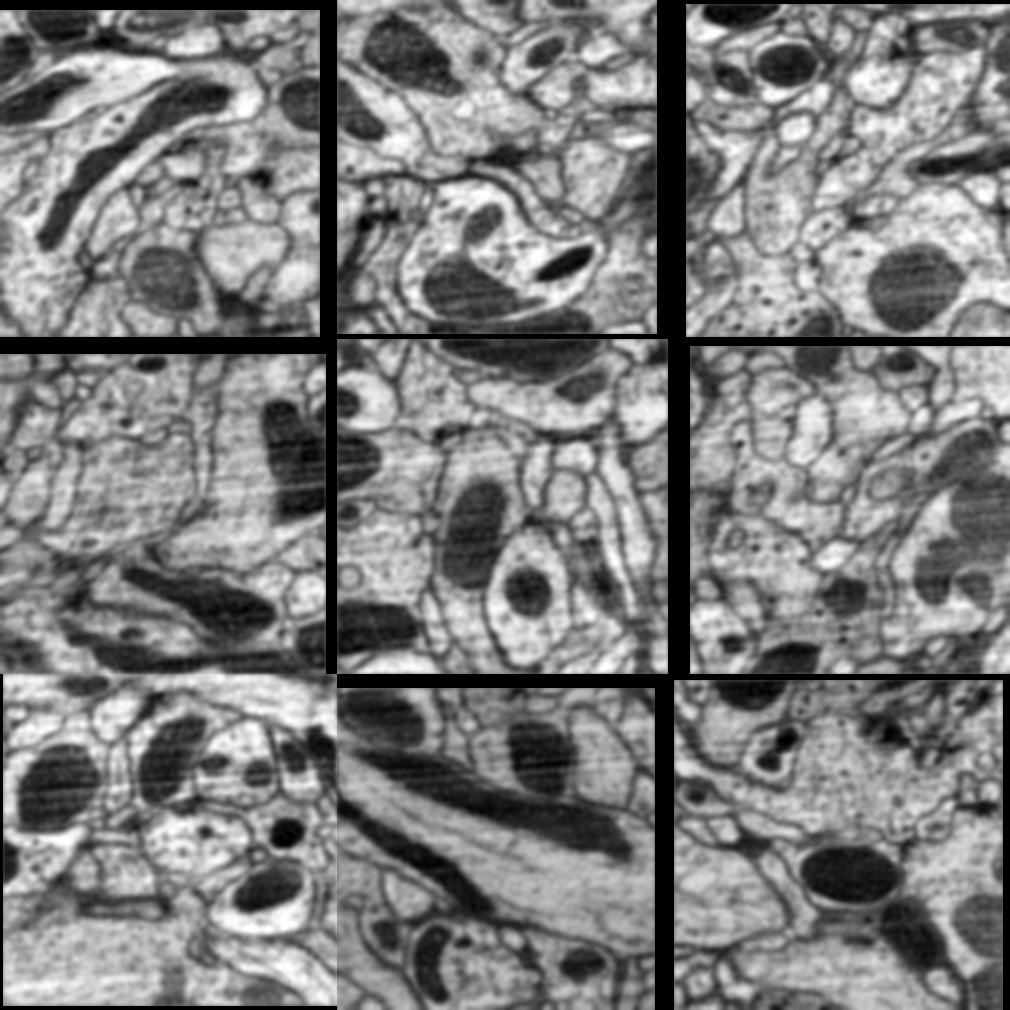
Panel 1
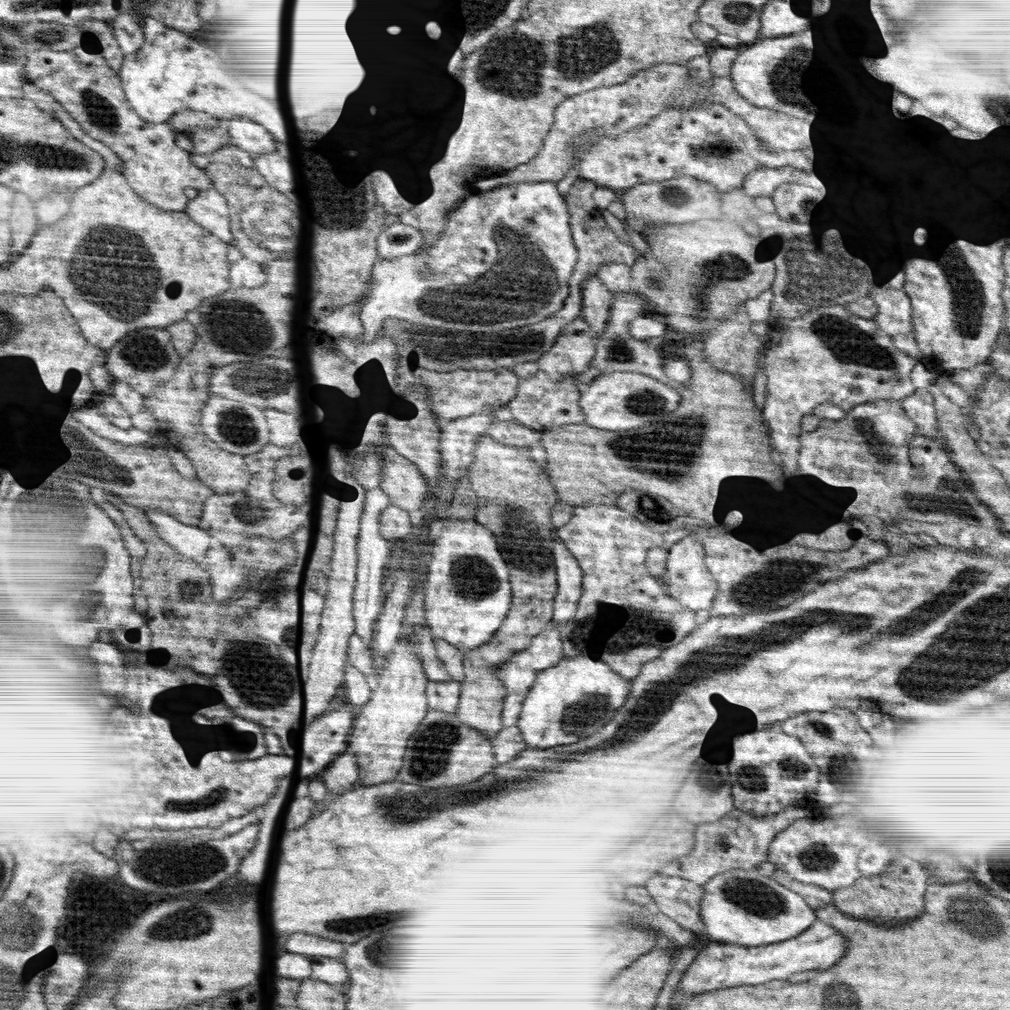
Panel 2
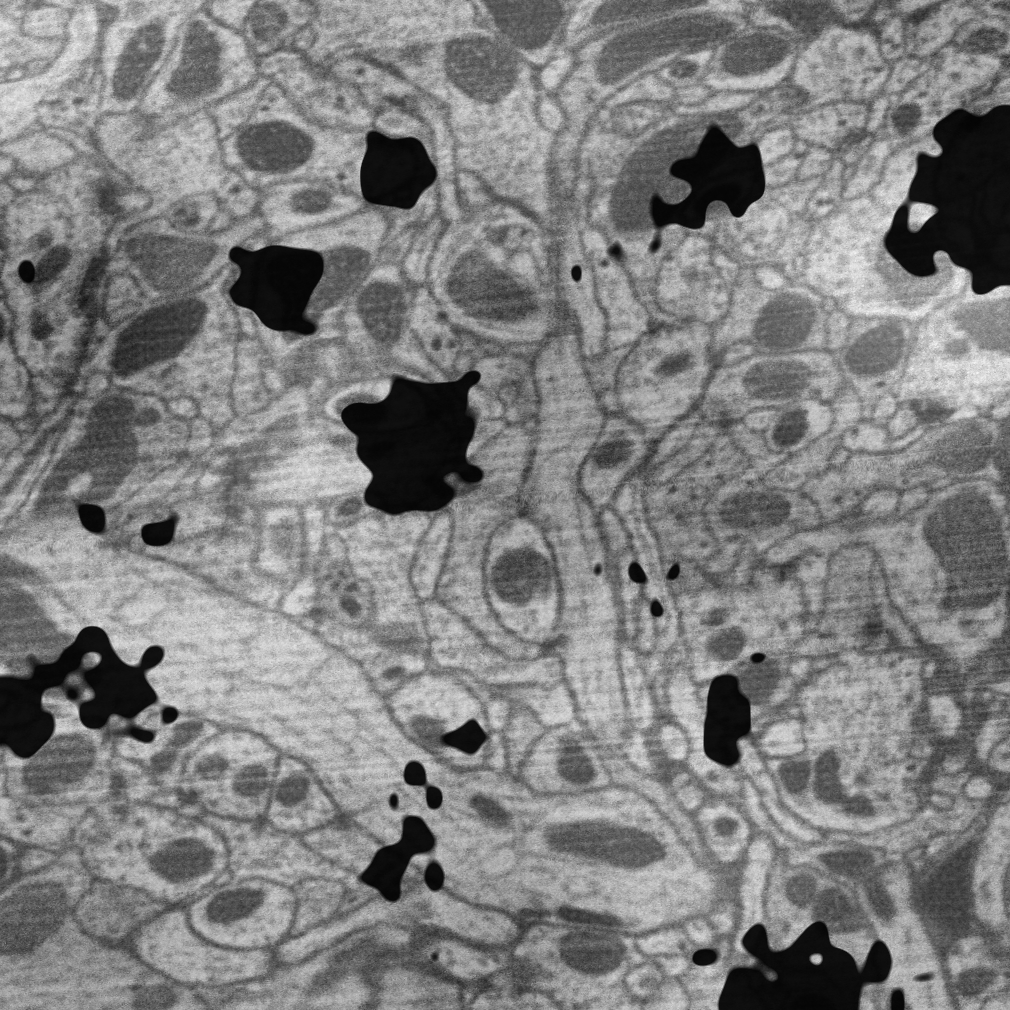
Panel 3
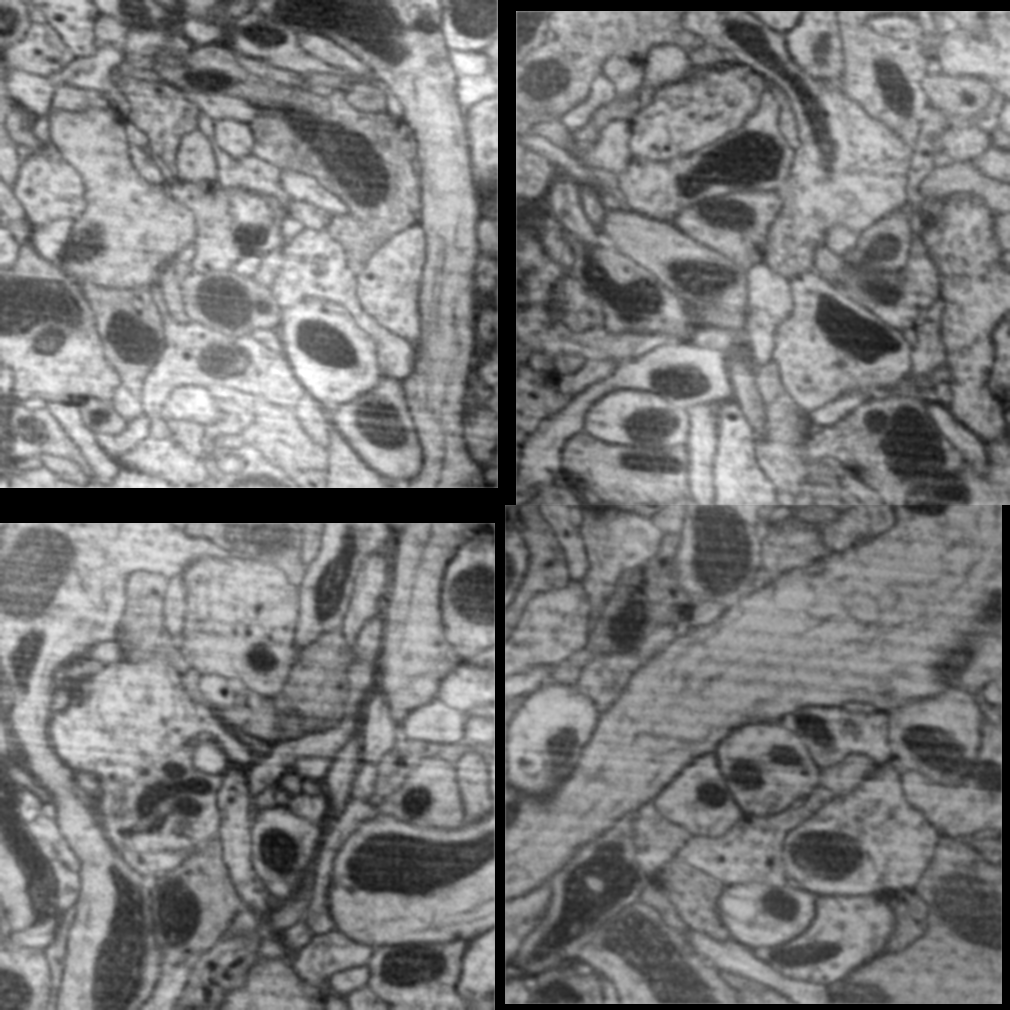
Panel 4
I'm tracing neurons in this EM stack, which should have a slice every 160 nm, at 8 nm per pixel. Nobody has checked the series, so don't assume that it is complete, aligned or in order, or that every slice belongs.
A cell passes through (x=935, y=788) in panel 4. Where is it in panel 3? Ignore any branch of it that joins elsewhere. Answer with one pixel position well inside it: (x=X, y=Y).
(x=6, y=817)

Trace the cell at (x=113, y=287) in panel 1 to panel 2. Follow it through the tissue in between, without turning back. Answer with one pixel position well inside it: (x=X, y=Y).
(x=894, y=316)

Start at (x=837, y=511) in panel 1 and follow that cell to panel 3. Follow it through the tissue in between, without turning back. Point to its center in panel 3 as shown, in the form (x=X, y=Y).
(x=742, y=511)

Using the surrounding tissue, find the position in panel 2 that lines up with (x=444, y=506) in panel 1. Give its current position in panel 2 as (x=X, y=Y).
(x=545, y=504)

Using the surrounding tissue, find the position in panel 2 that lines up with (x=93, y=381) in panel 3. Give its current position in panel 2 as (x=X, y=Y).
(x=913, y=381)

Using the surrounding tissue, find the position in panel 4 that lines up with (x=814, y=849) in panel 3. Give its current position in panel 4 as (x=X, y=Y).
(x=185, y=866)

